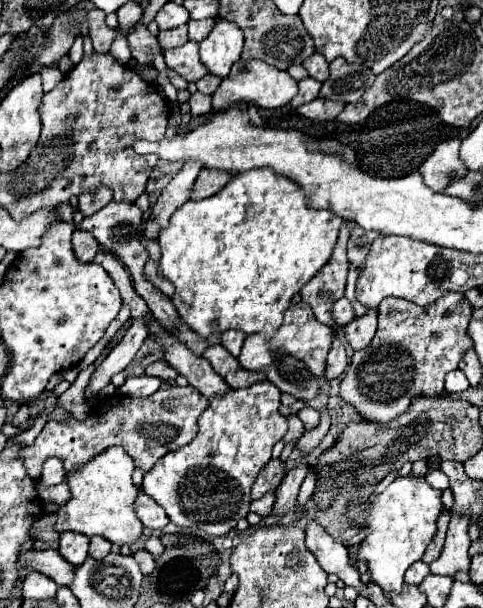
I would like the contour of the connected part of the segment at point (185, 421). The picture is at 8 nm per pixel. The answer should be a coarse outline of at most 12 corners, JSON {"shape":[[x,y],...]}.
{"shape":[[170,383],[102,399],[86,421],[48,421],[26,459],[66,471],[110,445],[148,471],[190,443],[208,399]]}

